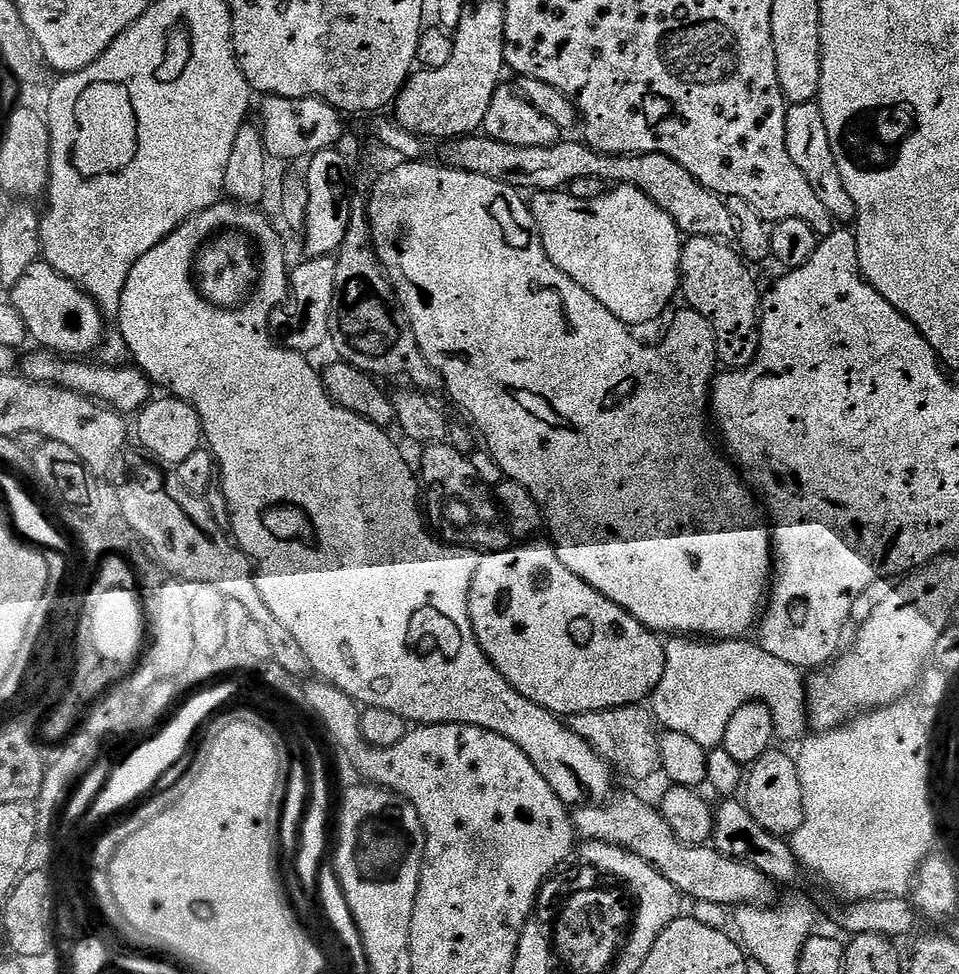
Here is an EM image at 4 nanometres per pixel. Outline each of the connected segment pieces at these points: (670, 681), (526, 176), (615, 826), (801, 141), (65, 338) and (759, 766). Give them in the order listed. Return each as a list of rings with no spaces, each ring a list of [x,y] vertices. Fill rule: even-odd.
[[[672,636],[664,640],[666,666],[650,697],[650,711],[661,729],[686,734],[698,746],[721,747],[726,726],[744,704],[761,703],[771,711],[777,737],[796,740],[810,722],[807,712],[807,683],[801,669],[774,654],[766,654],[748,638],[714,640]]]
[[[473,134],[460,139],[449,139],[443,145],[445,148],[441,150],[439,159],[449,168],[460,168],[470,174],[482,174],[482,178],[494,178],[494,182],[502,182],[517,190],[528,188],[529,193],[564,190],[574,182],[574,178],[590,178],[591,176],[612,186],[629,184],[642,190],[642,194],[646,194],[646,198],[658,202],[658,206],[662,206],[662,210],[666,210],[666,214],[670,214],[670,218],[674,218],[678,230],[685,237],[701,236],[725,242],[731,241],[735,237],[736,223],[734,214],[730,214],[728,209],[727,199],[712,192],[706,186],[702,186],[702,182],[698,182],[698,178],[694,178],[694,174],[690,174],[690,170],[686,170],[686,166],[674,162],[674,158],[657,152],[637,156],[607,156],[605,152],[596,152],[579,139],[576,140],[564,138],[550,146],[510,146],[506,142],[498,142],[483,134]]]
[[[616,794],[605,803],[577,807],[574,823],[577,833],[584,840],[610,842],[650,862],[650,866],[654,866],[666,882],[671,882],[679,890],[681,897],[688,899],[689,896],[704,904],[731,906],[772,906],[777,903],[778,885],[775,880],[766,878],[766,874],[762,874],[762,870],[754,870],[754,866],[723,856],[714,846],[683,844],[674,830],[670,830],[666,818],[662,818],[659,807],[655,803],[647,804],[640,796]]]
[[[819,103],[793,104],[786,114],[786,150],[790,150],[790,158],[794,158],[794,166],[806,174],[806,182],[810,182],[810,190],[830,210],[833,221],[848,226],[855,221],[856,207],[854,198],[846,190],[846,182],[838,170],[838,162],[834,162],[834,150],[830,150],[830,134],[826,134],[826,118],[822,118]]]
[[[37,262],[18,278],[10,290],[10,302],[26,322],[26,330],[41,349],[63,354],[68,358],[83,357],[83,352],[95,353],[106,336],[106,317],[98,305],[74,282],[58,274],[49,265]]]
[[[769,750],[766,754],[762,754],[762,758],[755,760],[747,769],[746,783],[742,788],[742,800],[747,804],[748,812],[754,818],[754,822],[758,822],[758,826],[762,826],[762,830],[770,830],[770,834],[775,836],[791,838],[798,830],[798,826],[802,826],[802,818],[804,817],[802,782],[798,782],[798,766],[795,759],[789,753],[787,756],[784,752],[776,751]]]

